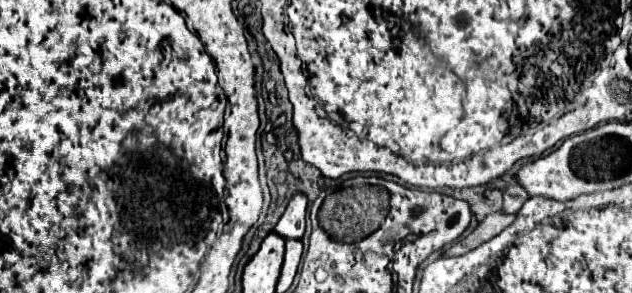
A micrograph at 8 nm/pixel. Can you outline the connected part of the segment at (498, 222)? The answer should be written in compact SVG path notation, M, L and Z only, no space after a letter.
M493 212L493 214L487 214L483 218L483 222L469 234L461 240L461 246L465 246L467 250L473 250L477 248L479 244L491 240L493 236L497 236L501 230L505 230L511 222L515 220L515 214L499 214L499 212Z

